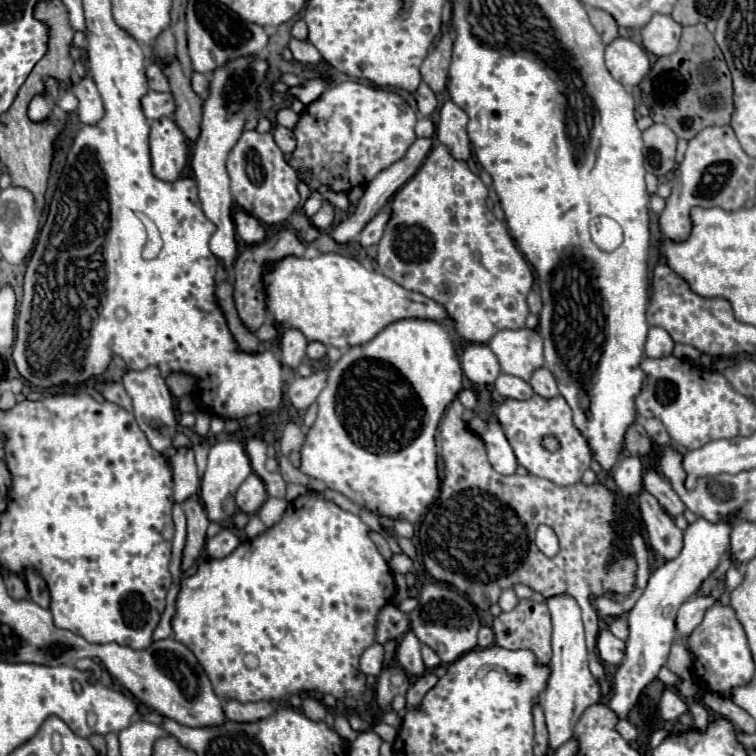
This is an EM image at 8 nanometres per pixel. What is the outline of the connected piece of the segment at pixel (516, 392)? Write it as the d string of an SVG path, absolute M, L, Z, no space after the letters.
M500 373L494 387L502 397L508 397L508 399L530 399L534 395L532 387L524 379L506 375L506 373Z

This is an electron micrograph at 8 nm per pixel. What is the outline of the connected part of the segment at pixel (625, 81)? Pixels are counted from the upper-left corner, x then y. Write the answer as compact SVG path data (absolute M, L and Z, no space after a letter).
M618 37L606 47L606 69L624 87L634 87L650 69L650 59L642 45Z

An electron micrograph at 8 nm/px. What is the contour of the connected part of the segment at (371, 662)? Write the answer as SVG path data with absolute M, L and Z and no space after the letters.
M380 643L370 645L360 657L360 671L364 675L378 677L380 671L382 671L382 655L384 655L384 647Z

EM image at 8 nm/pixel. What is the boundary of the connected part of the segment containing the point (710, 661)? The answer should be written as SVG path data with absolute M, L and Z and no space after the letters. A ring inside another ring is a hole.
M716 603L712 609L708 609L704 621L688 637L688 649L694 661L694 679L708 691L730 697L732 689L752 681L754 661L746 643L746 633L738 623L732 607L722 607L720 603Z

